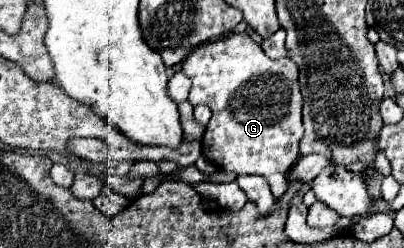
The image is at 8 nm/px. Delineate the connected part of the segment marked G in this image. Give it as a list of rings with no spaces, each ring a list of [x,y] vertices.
[[[229,33],[219,41],[203,43],[189,53],[181,69],[191,81],[189,103],[207,105],[213,117],[203,137],[203,155],[223,171],[235,171],[237,175],[261,175],[269,181],[271,191],[279,197],[287,191],[287,173],[299,157],[299,141],[303,137],[301,121],[301,93],[299,71],[291,59],[269,59],[263,49],[247,33]]]

